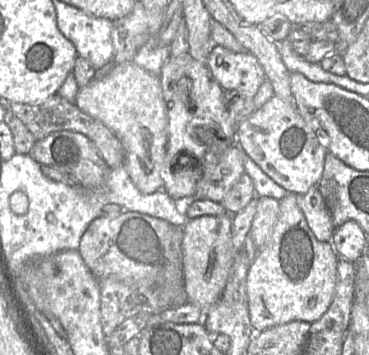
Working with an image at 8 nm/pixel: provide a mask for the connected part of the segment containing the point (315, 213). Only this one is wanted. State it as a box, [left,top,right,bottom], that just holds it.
[295,186,335,242]

